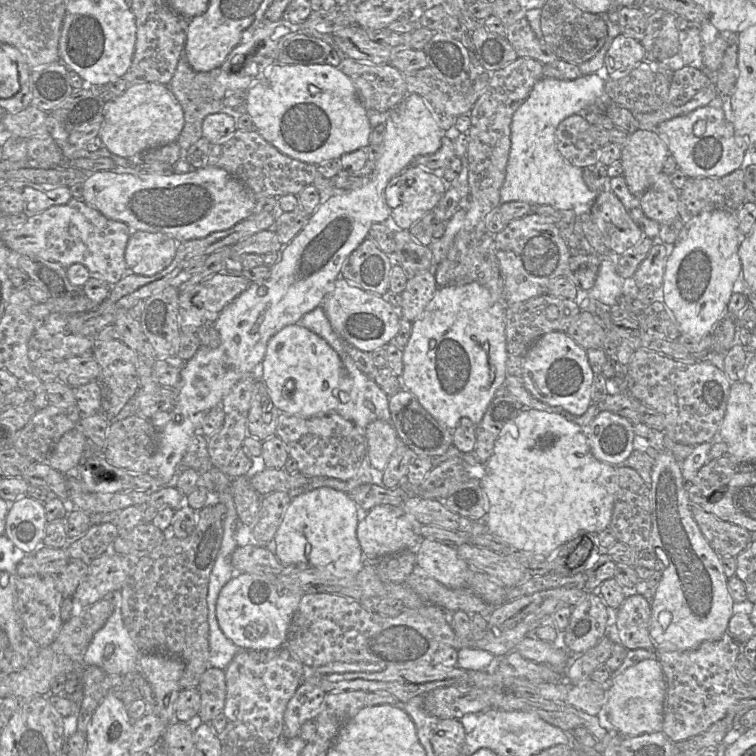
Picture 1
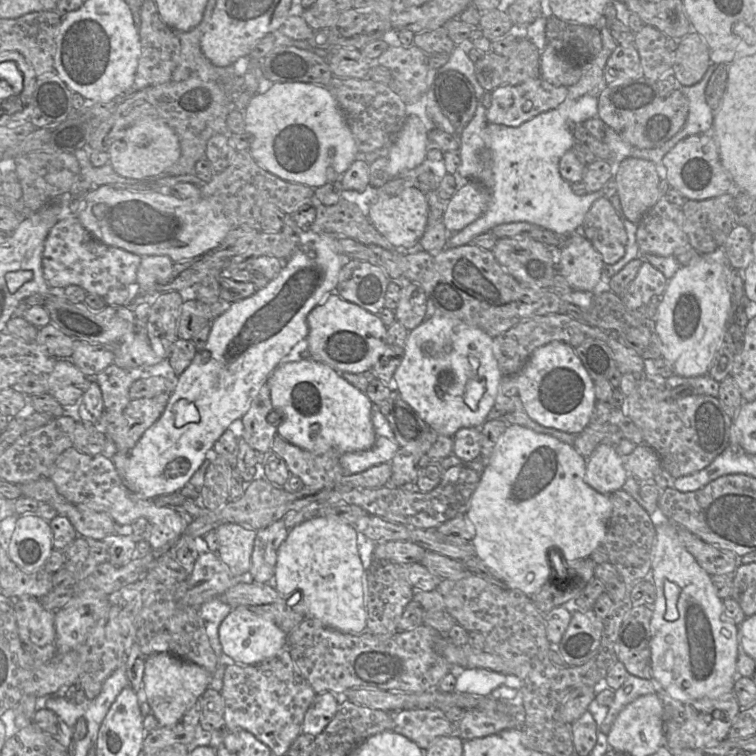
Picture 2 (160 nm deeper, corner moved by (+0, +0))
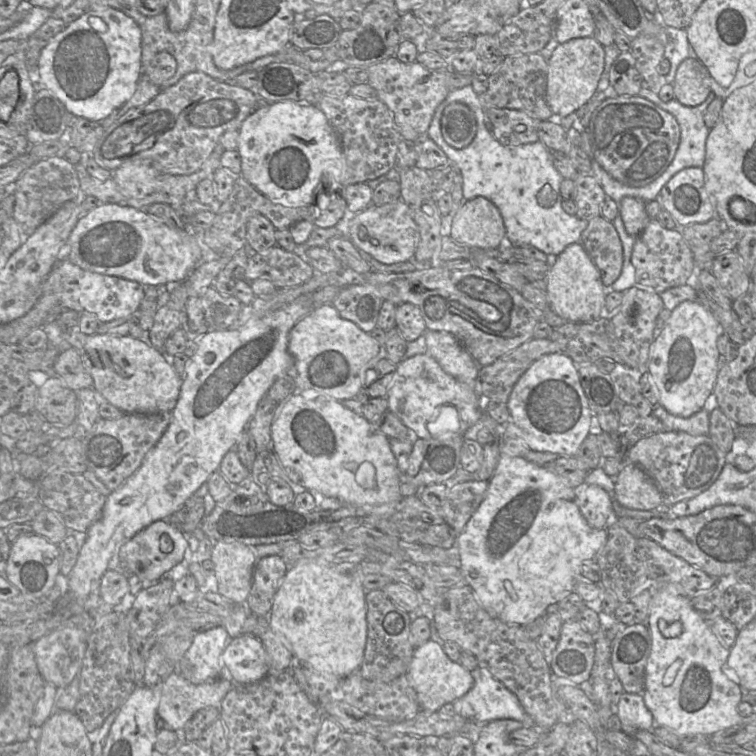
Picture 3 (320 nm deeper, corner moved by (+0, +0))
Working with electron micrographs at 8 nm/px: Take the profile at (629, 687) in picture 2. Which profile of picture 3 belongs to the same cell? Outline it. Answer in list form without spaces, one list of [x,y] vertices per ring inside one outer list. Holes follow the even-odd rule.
[[[624,692],[616,707],[622,731],[633,737],[639,730],[653,731],[654,719],[646,707],[643,694]]]

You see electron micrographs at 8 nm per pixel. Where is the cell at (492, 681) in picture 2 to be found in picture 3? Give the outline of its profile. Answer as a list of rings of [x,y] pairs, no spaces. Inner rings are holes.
[[[478,666],[471,673],[474,679],[473,686],[464,696],[453,703],[456,715],[468,721],[476,721],[481,725],[495,720],[511,719],[521,722],[526,727],[535,727],[534,721],[526,713],[518,698],[487,669]]]

